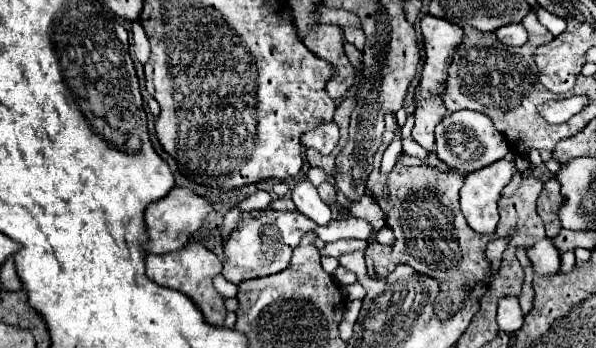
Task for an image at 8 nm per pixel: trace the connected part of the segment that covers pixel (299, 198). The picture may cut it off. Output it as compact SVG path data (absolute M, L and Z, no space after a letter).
M297 183L291 191L291 199L297 205L297 211L313 219L317 225L327 225L331 221L331 209L325 201L321 201L315 185Z

